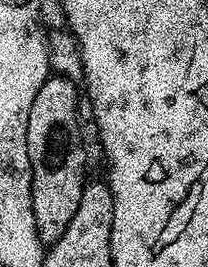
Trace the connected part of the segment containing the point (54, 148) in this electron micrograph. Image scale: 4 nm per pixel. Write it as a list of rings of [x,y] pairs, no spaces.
[[[52,74],[45,85],[37,89],[33,109],[29,109],[27,148],[31,162],[33,221],[37,221],[39,240],[45,245],[56,243],[61,233],[69,229],[69,221],[73,221],[73,213],[77,213],[77,205],[81,202],[83,188],[89,182],[89,168],[77,125],[77,96],[80,94],[75,81]]]

